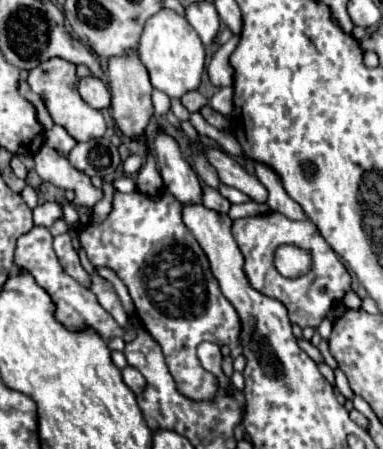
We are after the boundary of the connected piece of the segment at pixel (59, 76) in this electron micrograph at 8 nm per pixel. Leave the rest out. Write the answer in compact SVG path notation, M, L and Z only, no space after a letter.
M50 58L36 68L28 72L28 84L32 92L40 94L54 124L64 126L78 142L88 142L92 138L100 138L106 132L106 122L100 110L90 108L78 94L78 78L76 78L76 66L62 58Z

